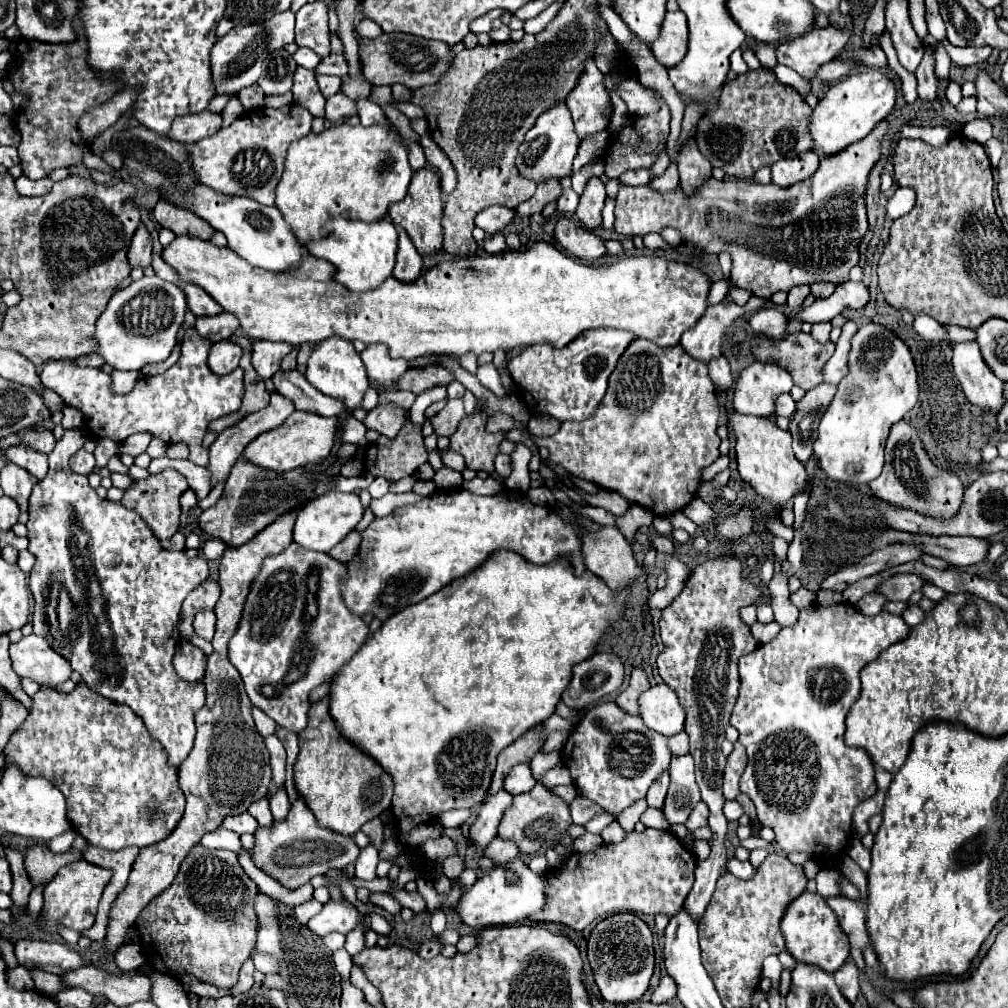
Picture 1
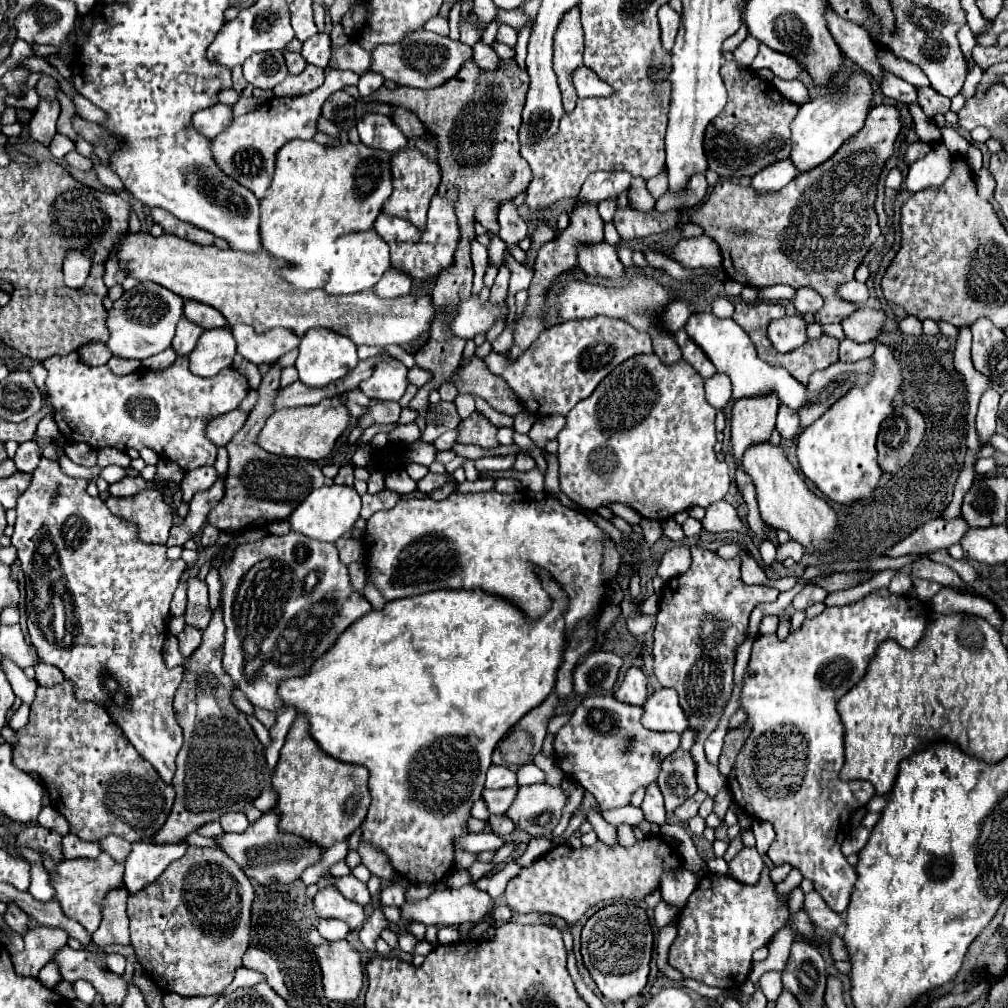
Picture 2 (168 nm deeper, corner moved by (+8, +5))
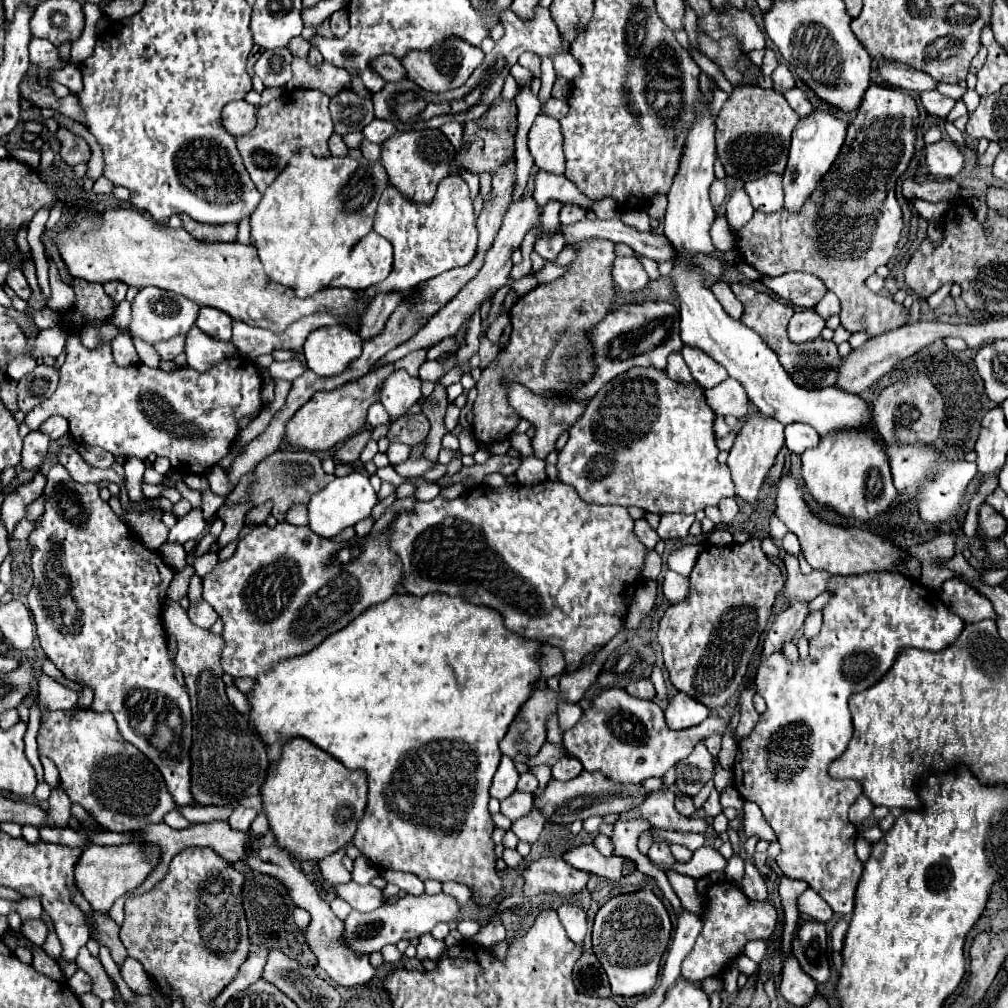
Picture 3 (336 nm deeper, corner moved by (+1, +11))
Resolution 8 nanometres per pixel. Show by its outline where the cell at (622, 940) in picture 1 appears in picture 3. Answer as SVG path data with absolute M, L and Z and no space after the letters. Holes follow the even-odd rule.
M651 889L613 897L599 909L593 925L593 953L609 977L613 995L645 995L655 987L661 957L667 949L669 937L669 913Z

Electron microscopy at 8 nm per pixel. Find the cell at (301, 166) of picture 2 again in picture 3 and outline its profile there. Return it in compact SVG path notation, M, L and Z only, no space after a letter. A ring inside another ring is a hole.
M299 147L297 153L293 153L291 163L267 187L259 207L251 217L251 239L257 245L259 259L271 285L279 291L293 287L299 297L307 297L327 287L335 277L357 277L355 243L373 229L375 209L385 187L389 187L389 175L381 161L373 163L365 157L353 159L349 155L317 157L311 151L305 151L305 147Z

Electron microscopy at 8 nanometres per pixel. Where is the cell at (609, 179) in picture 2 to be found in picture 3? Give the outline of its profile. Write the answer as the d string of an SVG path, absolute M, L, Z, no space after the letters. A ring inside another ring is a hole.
M563 203L561 213L559 213L559 221L561 221L563 225L577 223L577 221L583 219L587 213L589 213L589 209L585 209L585 207L579 207L579 205L575 205L575 203Z

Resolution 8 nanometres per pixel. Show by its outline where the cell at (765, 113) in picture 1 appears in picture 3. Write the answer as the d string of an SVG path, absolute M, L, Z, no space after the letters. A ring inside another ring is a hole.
M751 83L735 85L717 115L717 155L727 175L751 181L767 173L783 173L789 155L791 131L797 121L799 115L789 107L781 93L767 91Z

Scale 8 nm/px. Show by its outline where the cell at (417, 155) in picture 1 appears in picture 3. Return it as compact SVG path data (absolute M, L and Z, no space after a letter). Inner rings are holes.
M373 119L365 129L363 129L363 135L373 141L373 143L383 143L385 139L389 139L397 129L393 127L393 123L387 123L387 121L381 121L381 119Z

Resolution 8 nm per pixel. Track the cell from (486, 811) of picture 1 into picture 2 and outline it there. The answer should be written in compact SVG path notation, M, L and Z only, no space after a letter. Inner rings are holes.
M516 785L516 787L510 787L510 789L498 789L498 791L488 791L488 789L486 789L486 791L482 793L482 797L484 797L490 813L500 815L500 813L508 811L508 807L512 805L516 793L518 793L518 785Z

